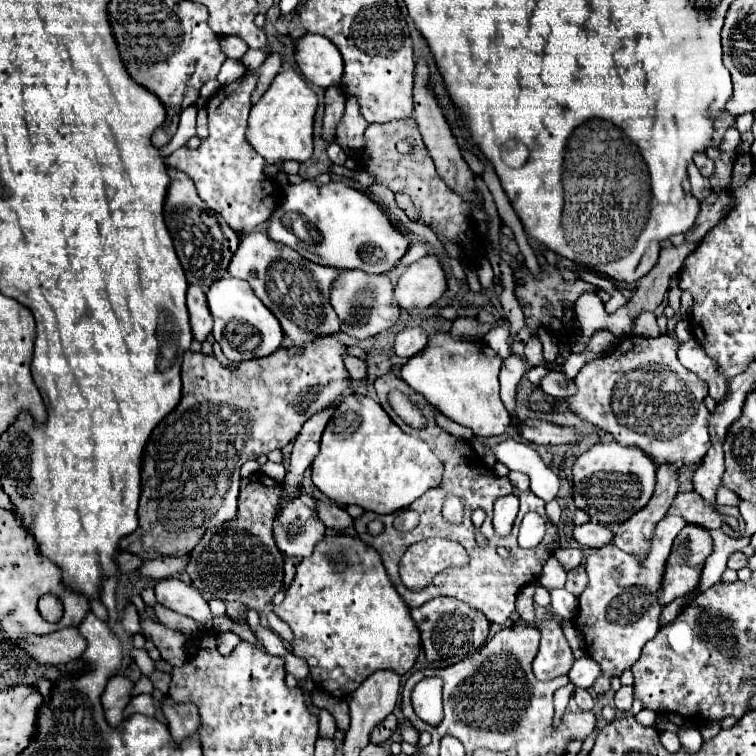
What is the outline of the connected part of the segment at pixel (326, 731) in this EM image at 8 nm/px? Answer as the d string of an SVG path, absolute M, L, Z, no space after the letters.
M321 711L321 717L319 717L319 735L325 737L325 739L333 739L337 731L337 725L335 725L335 719L331 717L329 711Z

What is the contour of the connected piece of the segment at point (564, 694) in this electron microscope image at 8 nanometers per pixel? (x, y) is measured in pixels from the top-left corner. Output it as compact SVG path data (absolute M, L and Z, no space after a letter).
M572 683L567 684L565 687L558 689L554 693L554 708L555 717L553 719L553 726L559 726L562 716L568 706L569 699L575 690L575 686Z

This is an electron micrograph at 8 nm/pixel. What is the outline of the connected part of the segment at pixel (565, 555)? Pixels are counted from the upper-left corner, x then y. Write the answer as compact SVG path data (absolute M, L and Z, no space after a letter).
M557 549L553 555L565 571L571 571L573 567L581 565L581 561L583 561L583 551L581 549Z

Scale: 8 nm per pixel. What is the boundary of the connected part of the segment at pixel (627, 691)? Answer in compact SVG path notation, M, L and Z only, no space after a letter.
M621 687L615 693L615 709L621 713L627 713L633 703L633 687Z

